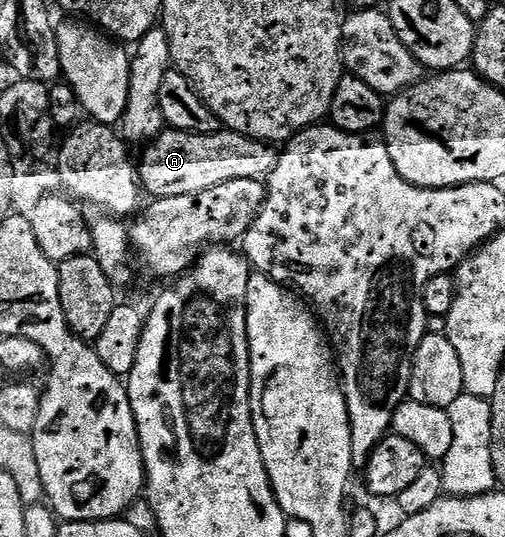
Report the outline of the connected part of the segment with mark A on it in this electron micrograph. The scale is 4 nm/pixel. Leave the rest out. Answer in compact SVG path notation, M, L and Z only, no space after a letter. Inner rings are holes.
M164 129L142 149L143 156L137 159L137 179L151 199L185 197L213 189L213 185L225 185L225 181L266 180L277 158L276 148L262 139L251 139L226 129L220 129L216 135Z

